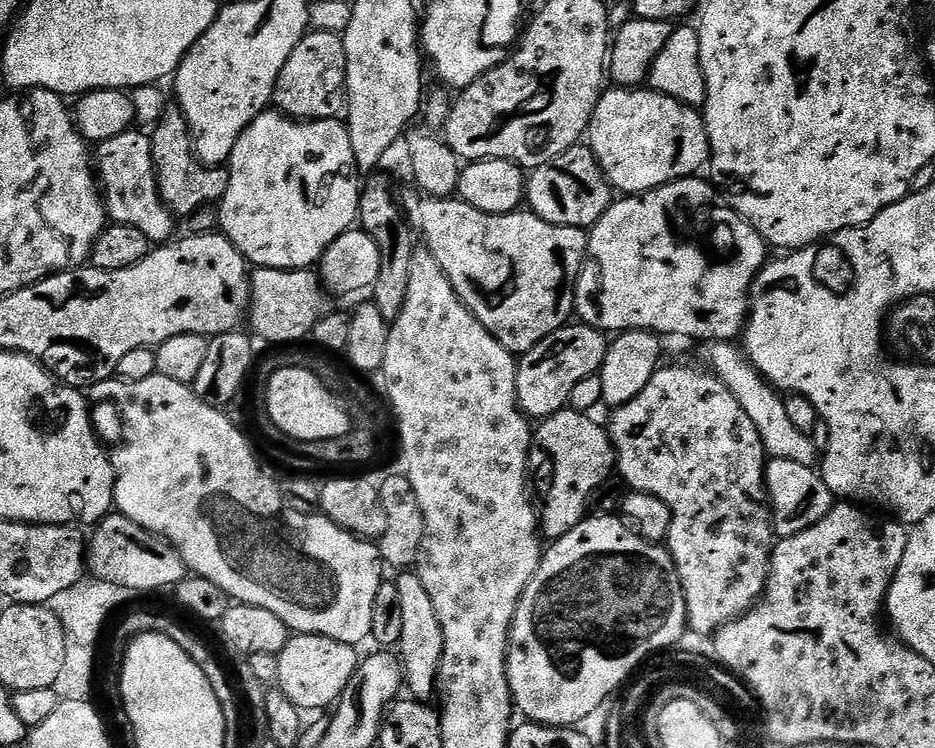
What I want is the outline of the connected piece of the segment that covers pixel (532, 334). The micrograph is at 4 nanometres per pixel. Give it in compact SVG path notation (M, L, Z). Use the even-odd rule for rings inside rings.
M411 190L402 196L402 211L413 229L424 235L423 247L442 266L444 276L454 286L458 298L494 334L505 350L513 354L529 352L542 338L563 328L573 319L576 307L576 280L588 256L588 232L583 228L558 226L538 218L530 210L491 216L459 198L437 198Z

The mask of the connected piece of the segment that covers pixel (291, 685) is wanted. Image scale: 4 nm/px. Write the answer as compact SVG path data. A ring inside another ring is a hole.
M293 635L278 657L278 688L301 710L328 707L331 709L360 667L362 656L356 652L359 651L353 645L338 642L334 638Z

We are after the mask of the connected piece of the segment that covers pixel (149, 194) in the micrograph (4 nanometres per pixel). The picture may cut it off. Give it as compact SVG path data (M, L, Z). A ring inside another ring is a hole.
M129 130L118 138L99 141L94 152L94 168L102 185L102 199L106 216L111 223L134 226L142 230L153 245L163 246L173 239L177 221L160 197L160 182L156 177L156 163L152 153L152 138L147 131Z

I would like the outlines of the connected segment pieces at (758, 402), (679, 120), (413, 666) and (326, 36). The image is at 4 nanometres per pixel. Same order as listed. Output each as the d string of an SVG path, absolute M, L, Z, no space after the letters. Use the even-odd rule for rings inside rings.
M707 341L699 348L701 348L701 356L709 362L708 366L713 375L717 376L734 394L734 398L738 399L739 405L757 427L765 453L771 459L799 462L807 468L815 467L820 456L816 444L813 443L811 437L804 435L793 425L786 411L785 399L749 363L743 351L731 341Z
M612 86L601 95L588 123L586 143L600 163L604 177L620 194L639 194L661 188L675 180L695 177L700 167L710 160L710 142L704 117L695 108L678 102L661 92L645 90L640 86Z
M401 571L394 581L398 588L399 605L402 606L402 634L398 645L398 655L401 664L404 665L404 683L407 691L412 691L409 693L415 699L428 702L433 699L437 691L436 677L440 675L444 649L442 626L438 622L438 614L434 614L430 594L426 594L426 586L422 586L420 577L415 571Z
M315 30L303 36L286 66L282 66L282 74L278 74L274 104L284 115L301 122L339 117L346 108L346 50L343 39L334 33Z

